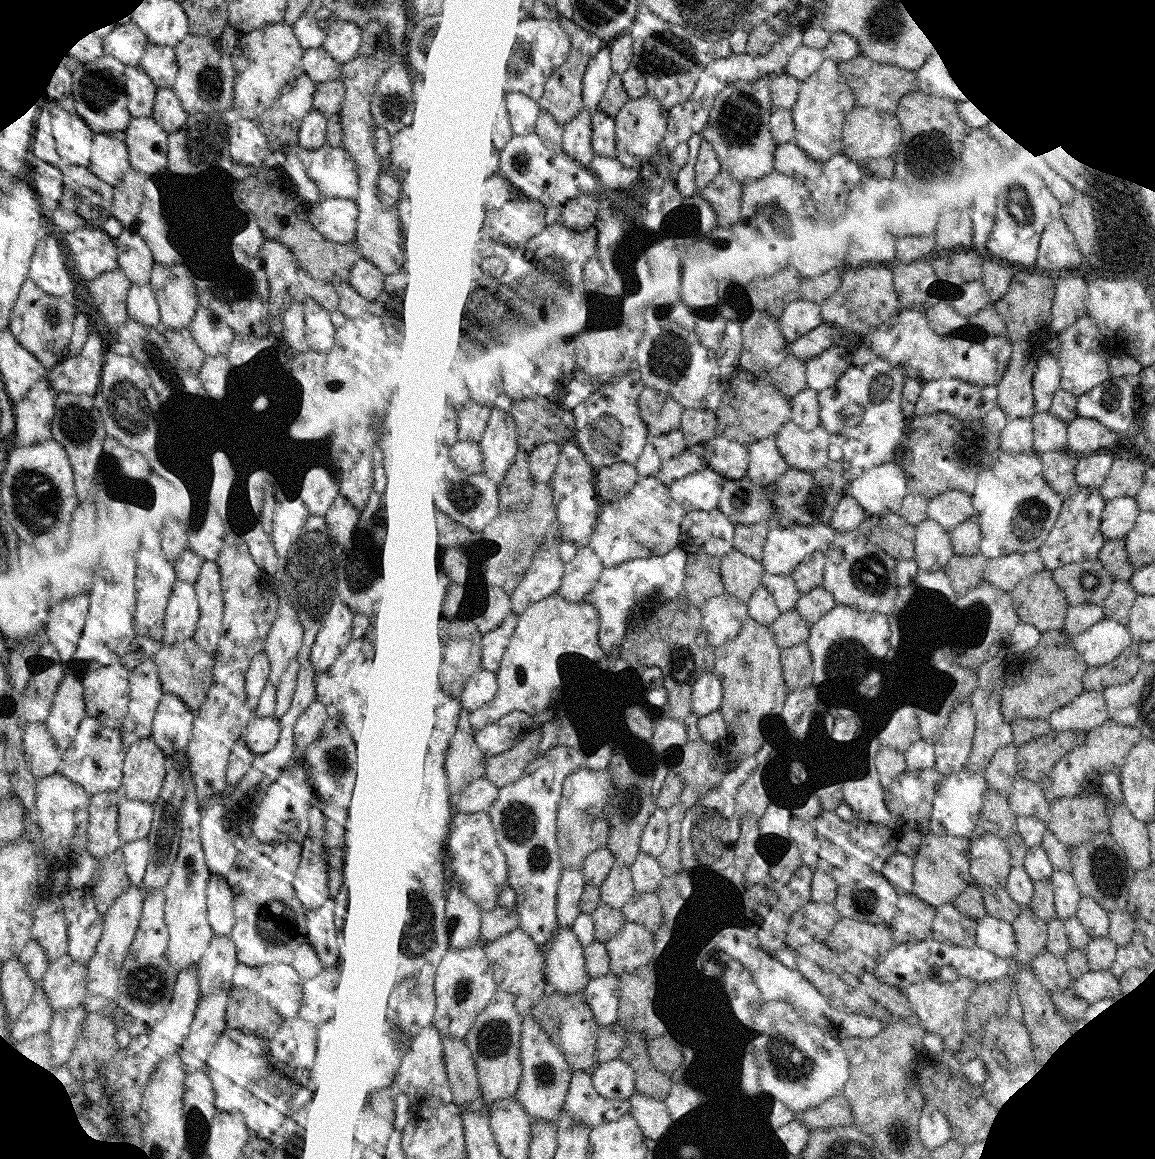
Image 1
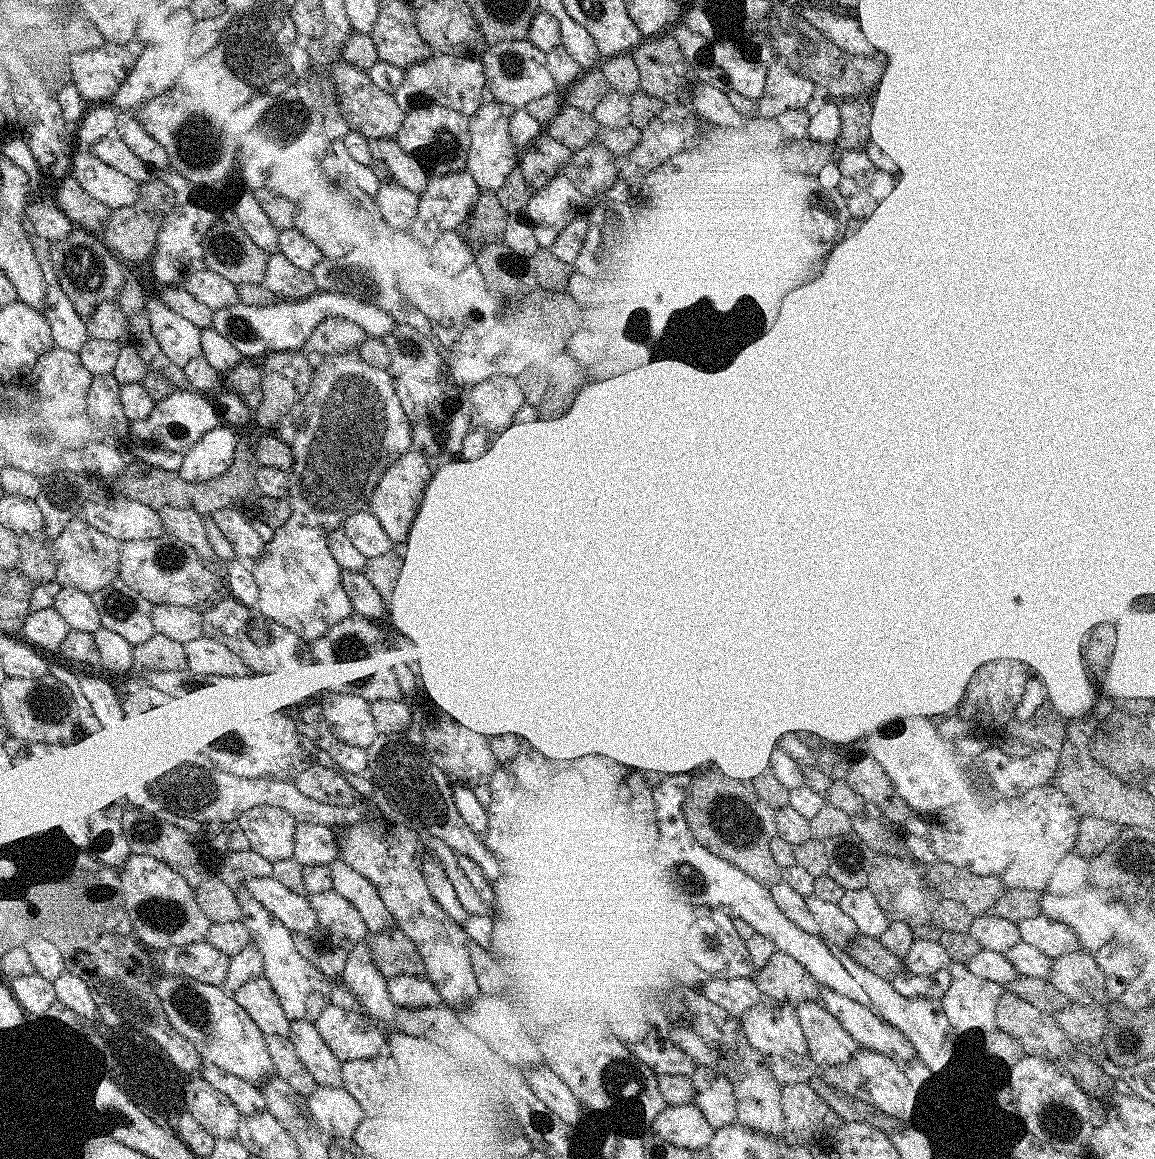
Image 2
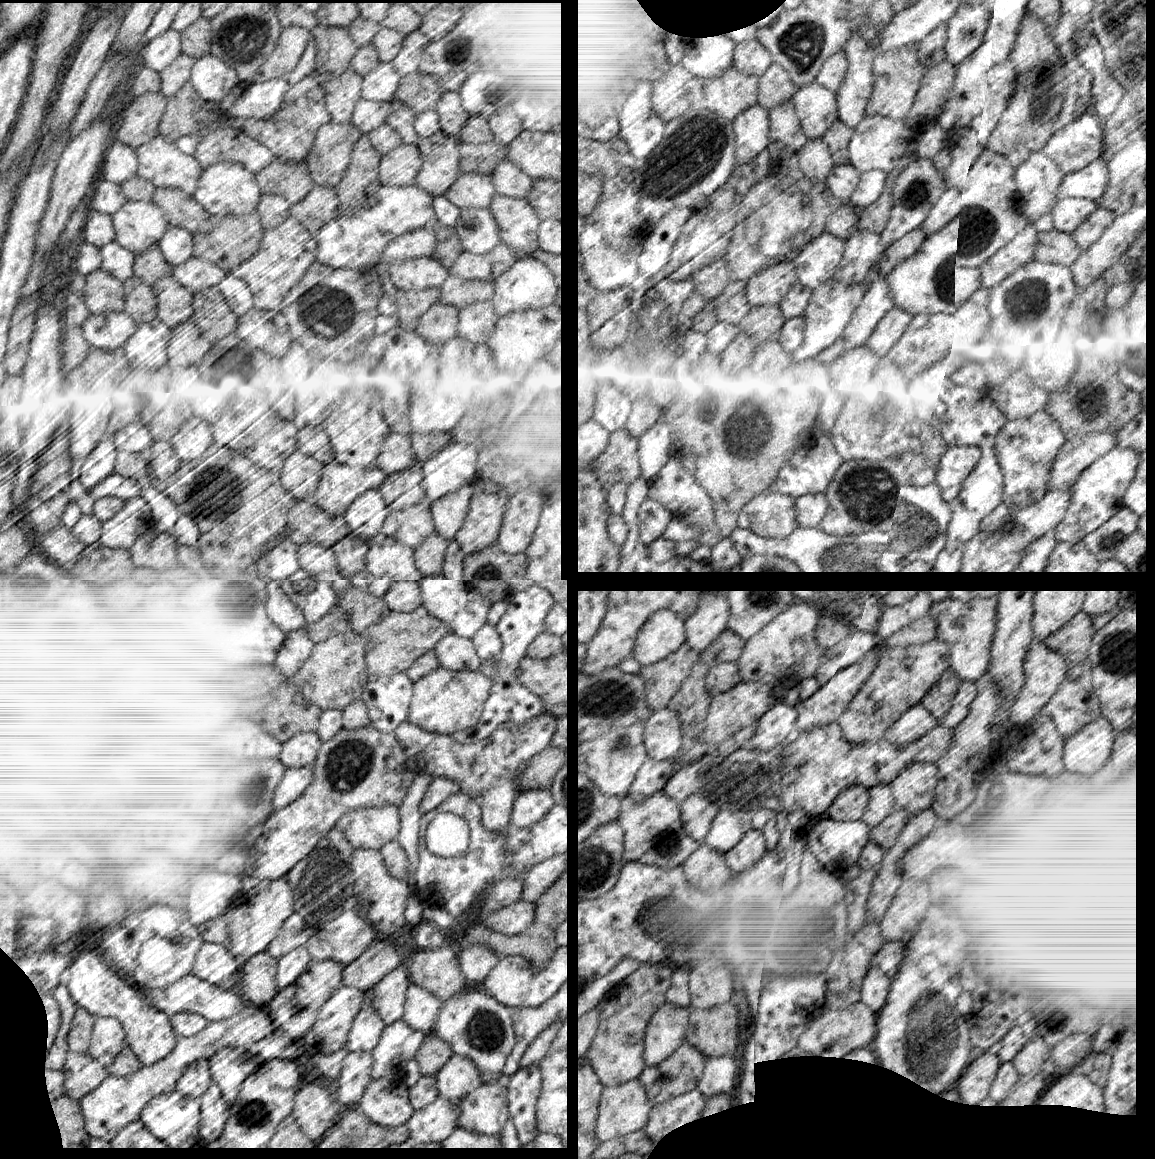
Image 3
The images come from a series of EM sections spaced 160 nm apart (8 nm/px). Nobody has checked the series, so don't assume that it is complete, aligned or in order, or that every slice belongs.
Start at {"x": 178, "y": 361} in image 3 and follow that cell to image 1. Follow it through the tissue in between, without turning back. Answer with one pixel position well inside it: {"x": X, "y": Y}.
{"x": 1005, "y": 572}

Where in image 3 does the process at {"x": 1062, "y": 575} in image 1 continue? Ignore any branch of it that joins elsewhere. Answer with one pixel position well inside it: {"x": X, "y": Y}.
{"x": 174, "y": 306}

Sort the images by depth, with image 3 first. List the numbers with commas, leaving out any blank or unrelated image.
3, 2, 1

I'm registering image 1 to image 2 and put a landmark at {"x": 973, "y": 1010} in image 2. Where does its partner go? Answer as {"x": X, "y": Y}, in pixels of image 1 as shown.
{"x": 618, "y": 1151}

